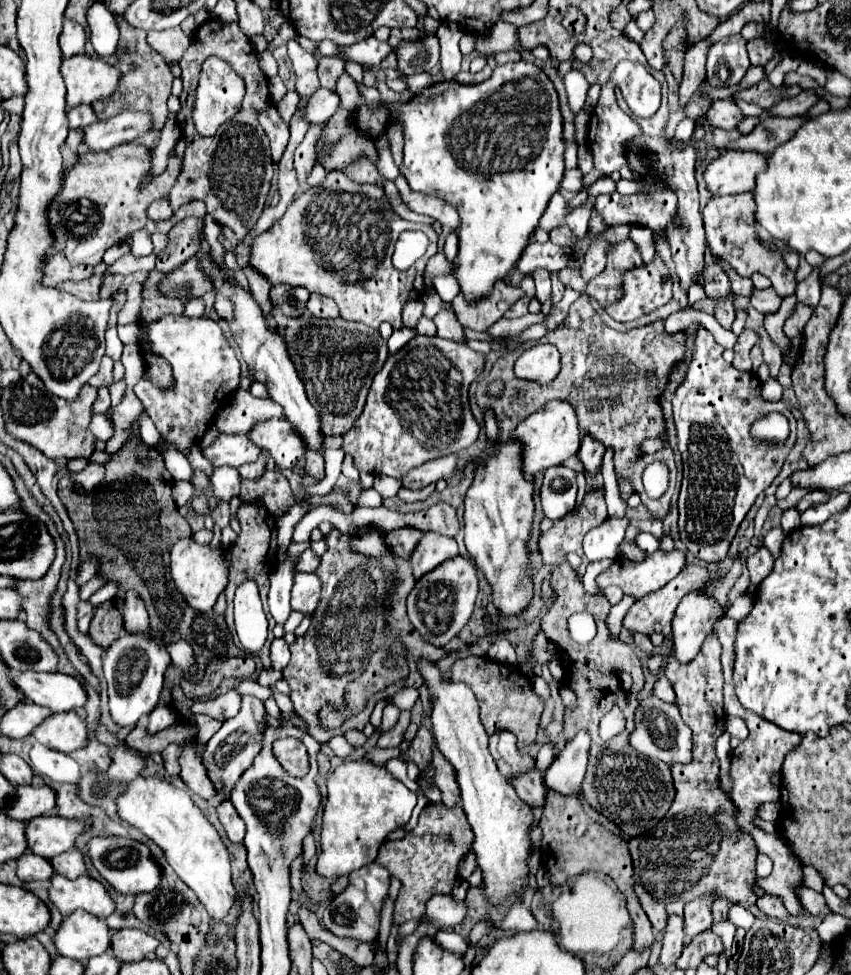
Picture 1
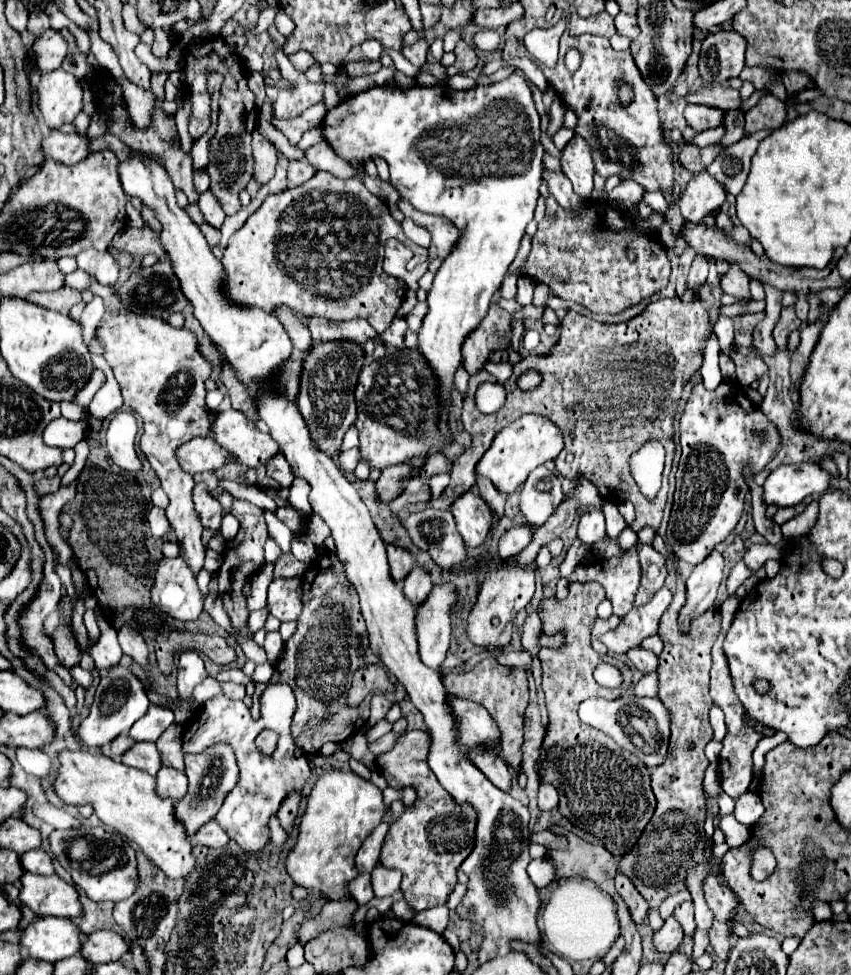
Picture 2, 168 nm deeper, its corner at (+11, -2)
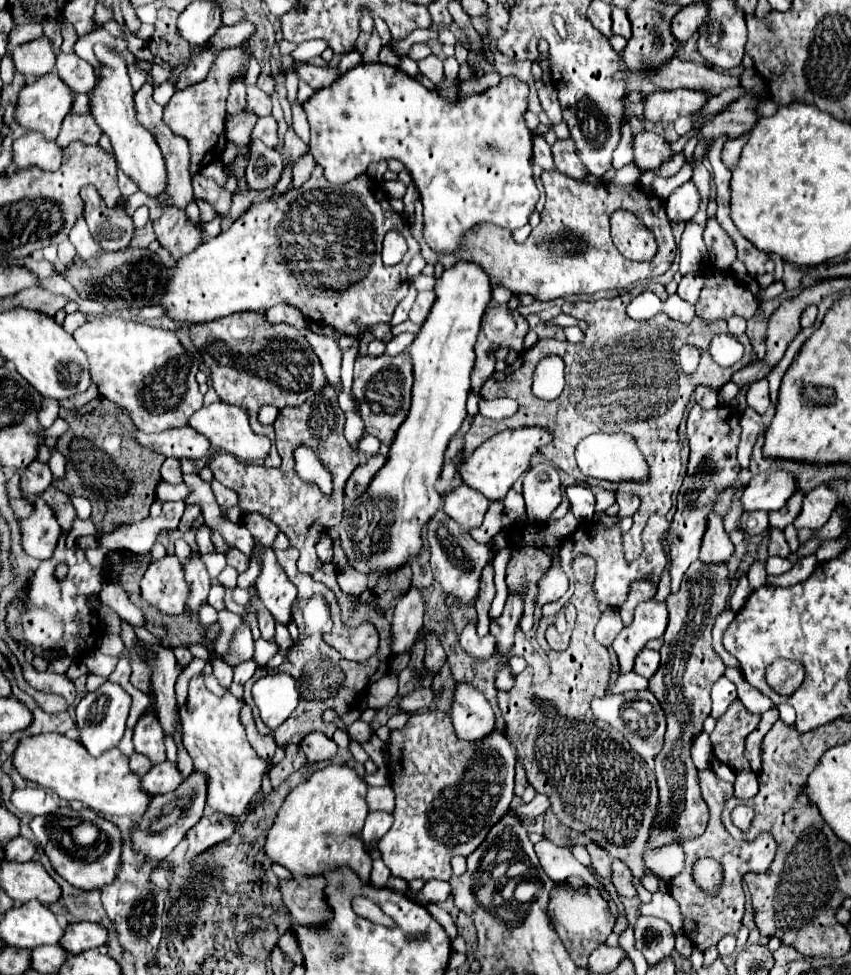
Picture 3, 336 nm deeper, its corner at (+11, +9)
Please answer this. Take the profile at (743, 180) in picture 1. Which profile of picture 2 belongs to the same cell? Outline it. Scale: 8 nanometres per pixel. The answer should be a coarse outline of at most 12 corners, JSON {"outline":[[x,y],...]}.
{"outline":[[707,172],[683,190],[679,210],[699,224],[725,202],[725,188]]}

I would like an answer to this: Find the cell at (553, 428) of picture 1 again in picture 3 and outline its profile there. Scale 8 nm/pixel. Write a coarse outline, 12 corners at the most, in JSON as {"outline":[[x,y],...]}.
{"outline":[[505,429],[463,463],[463,481],[499,501],[553,439]]}

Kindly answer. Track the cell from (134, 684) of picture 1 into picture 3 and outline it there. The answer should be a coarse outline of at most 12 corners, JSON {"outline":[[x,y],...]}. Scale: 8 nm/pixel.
{"outline":[[105,681],[79,701],[79,741],[93,757],[117,747],[131,695]]}

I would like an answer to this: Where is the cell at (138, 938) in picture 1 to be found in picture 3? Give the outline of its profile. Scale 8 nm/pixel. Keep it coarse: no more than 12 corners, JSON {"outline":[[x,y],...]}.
{"outline":[[73,923],[63,933],[69,953],[105,945],[109,931],[95,923]]}

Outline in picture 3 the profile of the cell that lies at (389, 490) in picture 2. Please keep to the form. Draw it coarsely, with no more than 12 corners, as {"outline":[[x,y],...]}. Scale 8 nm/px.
{"outline":[[373,455],[351,473],[345,495],[361,497],[385,463],[385,455]]}

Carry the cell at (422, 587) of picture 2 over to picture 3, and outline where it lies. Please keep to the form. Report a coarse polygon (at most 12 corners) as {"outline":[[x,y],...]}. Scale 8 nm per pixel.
{"outline":[[419,587],[397,601],[391,621],[395,655],[413,647],[423,629]]}

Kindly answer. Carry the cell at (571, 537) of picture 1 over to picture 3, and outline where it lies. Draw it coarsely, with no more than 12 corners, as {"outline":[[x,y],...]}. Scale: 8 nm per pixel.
{"outline":[[475,623],[459,635],[459,643],[473,657],[491,657],[497,645],[487,633],[479,637]]}

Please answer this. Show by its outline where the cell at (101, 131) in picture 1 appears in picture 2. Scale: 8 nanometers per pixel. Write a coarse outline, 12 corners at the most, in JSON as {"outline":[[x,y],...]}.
{"outline":[[51,130],[41,152],[59,164],[89,156],[89,140]]}

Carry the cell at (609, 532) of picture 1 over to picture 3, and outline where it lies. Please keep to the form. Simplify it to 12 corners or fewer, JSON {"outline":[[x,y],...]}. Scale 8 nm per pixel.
{"outline":[[583,485],[565,489],[579,523],[595,513],[595,495]]}

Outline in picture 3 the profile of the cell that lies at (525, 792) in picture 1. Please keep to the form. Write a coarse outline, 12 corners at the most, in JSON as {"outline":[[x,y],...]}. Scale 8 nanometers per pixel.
{"outline":[[471,685],[455,687],[455,735],[479,743],[495,731],[493,709]]}

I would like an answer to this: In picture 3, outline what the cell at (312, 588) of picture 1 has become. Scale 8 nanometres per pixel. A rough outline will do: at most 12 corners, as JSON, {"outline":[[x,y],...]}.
{"outline":[[271,549],[255,581],[275,621],[291,621],[295,585]]}

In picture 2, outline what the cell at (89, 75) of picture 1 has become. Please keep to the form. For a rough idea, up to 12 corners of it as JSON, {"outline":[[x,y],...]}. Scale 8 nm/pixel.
{"outline":[[65,70],[41,74],[37,108],[49,128],[71,124],[83,90]]}

